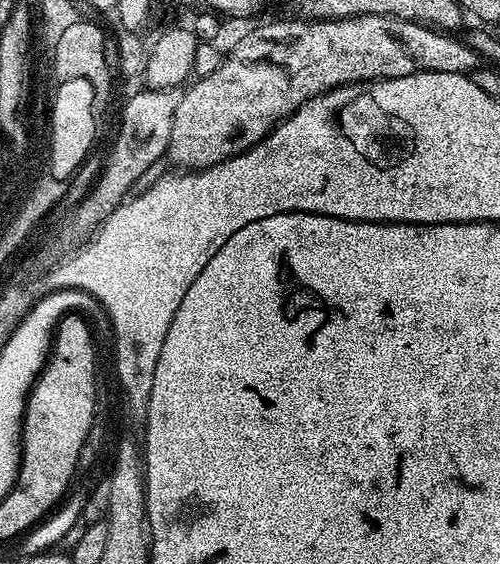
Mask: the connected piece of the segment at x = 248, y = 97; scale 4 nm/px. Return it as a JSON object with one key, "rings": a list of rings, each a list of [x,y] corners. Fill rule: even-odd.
{"rings":[[[354,16],[340,20],[275,20],[255,28],[235,49],[224,55],[213,74],[198,77],[180,95],[173,114],[173,130],[166,159],[183,170],[212,168],[229,157],[252,148],[281,120],[286,120],[305,102],[322,92],[332,92],[344,84],[382,80],[388,76],[408,76],[414,72],[461,72],[470,74],[480,67],[481,57],[470,43],[454,40],[443,30],[414,24],[396,16]]]}

